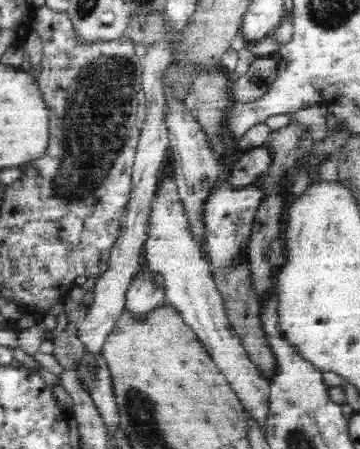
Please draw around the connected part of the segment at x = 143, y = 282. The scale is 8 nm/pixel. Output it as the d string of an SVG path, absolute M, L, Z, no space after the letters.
M147 266L138 270L131 279L125 295L125 307L136 315L150 311L165 301L165 282L161 273Z

